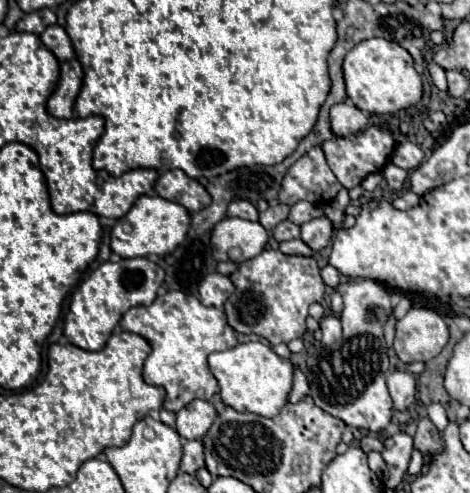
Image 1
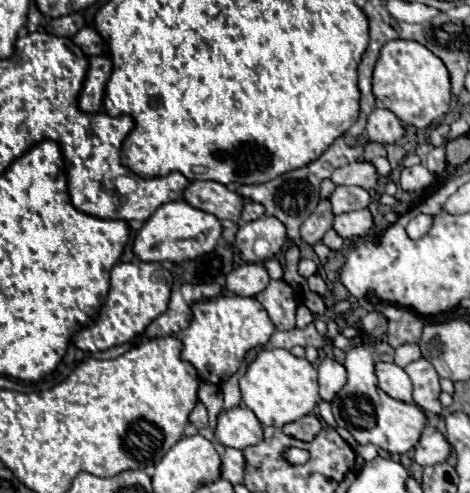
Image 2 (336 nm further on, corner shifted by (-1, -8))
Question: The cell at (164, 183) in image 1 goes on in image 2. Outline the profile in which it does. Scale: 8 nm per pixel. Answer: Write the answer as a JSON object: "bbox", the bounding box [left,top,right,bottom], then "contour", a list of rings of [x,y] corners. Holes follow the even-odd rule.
{"bbox":[182,180,242,222],"contour":[[[194,180],[184,190],[182,198],[190,206],[204,210],[204,212],[216,216],[218,220],[232,220],[232,222],[240,220],[242,198],[236,192],[230,192],[224,184]]]}

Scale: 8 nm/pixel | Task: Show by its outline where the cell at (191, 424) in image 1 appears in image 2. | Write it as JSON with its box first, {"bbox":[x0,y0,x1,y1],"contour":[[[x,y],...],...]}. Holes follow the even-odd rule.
{"bbox":[214,408,262,448],"contour":[[[230,408],[218,414],[214,428],[216,442],[232,448],[246,448],[262,440],[262,424],[248,408]]]}

